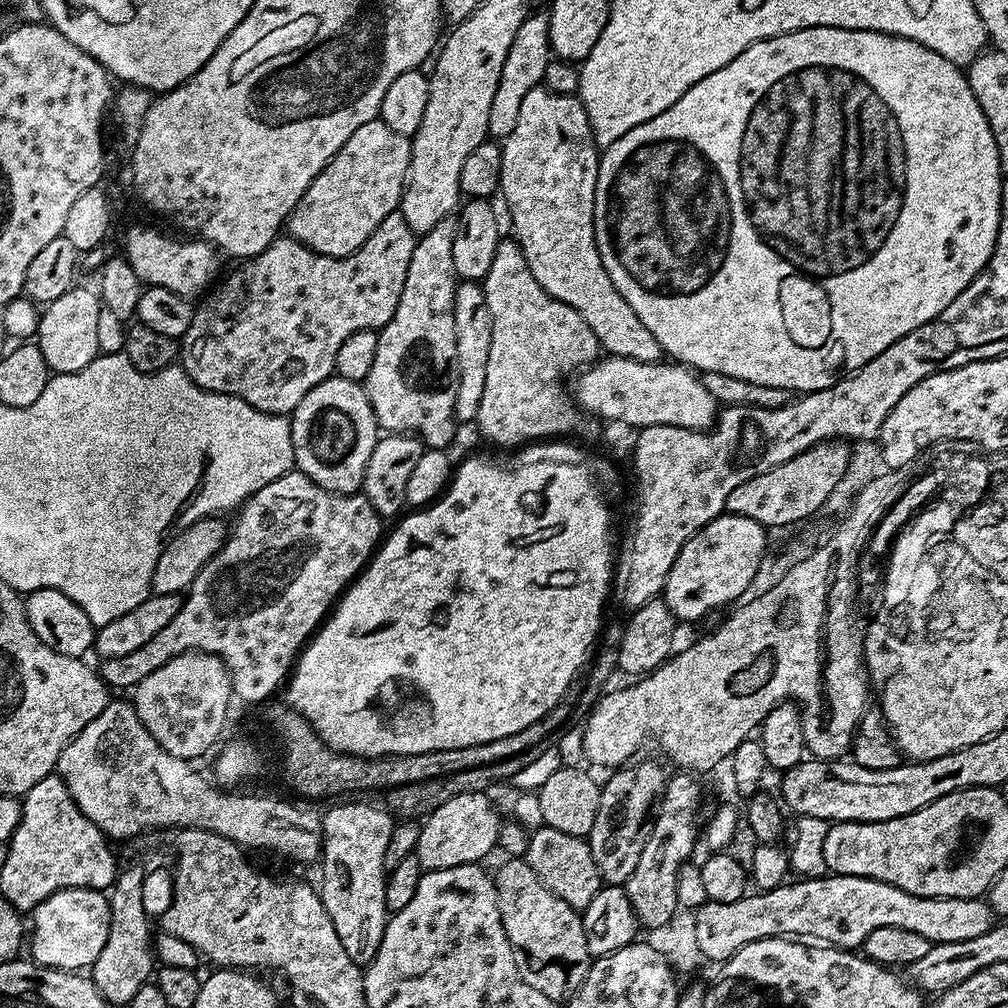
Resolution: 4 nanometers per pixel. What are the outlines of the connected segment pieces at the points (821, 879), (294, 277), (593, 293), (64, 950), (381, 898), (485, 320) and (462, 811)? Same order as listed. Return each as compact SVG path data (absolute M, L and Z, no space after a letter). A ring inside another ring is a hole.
M825 874L794 880L780 884L776 888L757 891L755 893L757 896L755 894L743 896L738 898L738 902L708 900L707 903L695 909L695 937L703 959L708 962L710 960L723 962L729 960L738 950L742 950L742 946L746 946L750 942L769 940L775 936L811 938L813 941L823 942L825 945L834 948L856 950L863 945L866 934L878 930L881 926L894 926L898 930L911 930L913 934L922 934L922 938L926 938L931 944L966 942L966 938L978 938L978 934L989 932L994 923L992 905L984 898L975 900L926 898L925 896L915 896L906 890L898 890L898 886L893 884L862 878L861 876Z
M397 210L389 214L378 226L378 230L374 230L374 234L370 234L370 238L366 238L366 242L362 242L362 246L350 253L349 256L323 256L291 238L273 240L271 246L266 250L237 263L240 265L224 281L221 279L195 305L196 313L190 322L190 330L186 330L186 334L178 344L179 367L183 368L184 373L206 392L221 392L227 396L237 396L242 402L263 412L268 412L272 416L288 416L296 409L298 402L302 402L302 398L306 398L306 394L310 394L310 390L314 390L314 386L318 386L335 373L338 350L342 346L342 342L346 342L346 338L350 338L350 334L367 328L379 330L384 327L386 322L390 322L390 318L398 306L398 298L402 298L406 270L410 270L410 254L414 254L417 239L417 233L413 232L411 226L406 222L406 218Z
M541 86L526 94L514 131L503 137L499 195L504 196L508 203L512 228L516 231L513 232L515 239L520 241L520 249L524 251L530 274L538 278L540 285L551 296L566 302L566 306L582 314L582 322L594 330L594 338L598 338L601 349L607 355L654 364L662 356L658 338L654 338L654 334L642 326L642 318L638 318L638 314L630 310L630 302L618 294L614 282L610 282L610 274L606 274L606 266L602 266L602 258L596 248L594 190L598 182L599 165L600 152L596 139L592 137L592 127L579 95L554 94Z
M63 888L43 900L31 916L31 959L46 968L84 970L102 954L102 946L106 946L112 906L109 897L95 888Z
M364 802L333 804L336 805L328 813L325 811L322 816L324 846L322 863L319 865L321 884L318 884L318 891L326 906L326 914L330 914L330 922L334 922L334 930L338 930L338 938L342 941L342 946L346 946L346 954L350 954L350 958L356 964L367 966L374 958L374 954L378 954L378 946L382 946L382 934L390 915L384 893L386 871L383 859L386 846L389 845L394 817L383 807L375 808L374 805Z
M475 280L456 285L454 294L454 350L456 351L456 397L454 410L457 421L475 421L478 406L482 402L482 390L486 390L486 358L490 358L490 310L486 306L486 294Z
M483 792L474 794L458 794L438 810L434 810L420 824L420 833L416 843L415 855L421 869L433 872L446 870L450 866L463 864L480 864L492 852L496 839L500 836L500 816L489 797Z

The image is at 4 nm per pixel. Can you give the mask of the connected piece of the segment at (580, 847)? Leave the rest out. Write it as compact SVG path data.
M547 826L535 829L531 835L528 849L522 852L522 859L530 866L530 870L534 870L534 874L538 874L542 886L558 894L566 906L577 910L590 906L590 902L594 902L594 894L598 894L602 887L602 881L587 839L574 834L562 834L562 830Z

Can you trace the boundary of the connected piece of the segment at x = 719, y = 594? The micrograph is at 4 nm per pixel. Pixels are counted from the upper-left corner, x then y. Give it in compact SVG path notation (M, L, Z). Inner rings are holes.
M731 514L715 516L706 527L698 529L678 550L662 593L677 621L700 620L707 612L736 602L766 556L764 536L766 529L761 524Z

